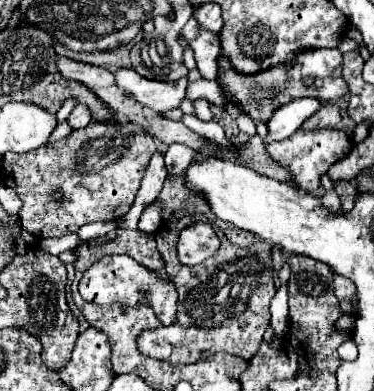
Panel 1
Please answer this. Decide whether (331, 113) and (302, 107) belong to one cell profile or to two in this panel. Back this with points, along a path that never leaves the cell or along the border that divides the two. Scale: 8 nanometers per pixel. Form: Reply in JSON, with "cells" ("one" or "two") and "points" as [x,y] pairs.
{"cells":"two","points":[[302,127],[303,122],[307,120],[307,118],[310,118],[313,114],[315,114],[317,110],[319,110],[322,101]]}

